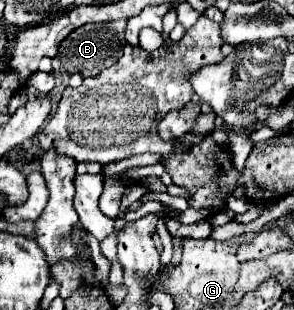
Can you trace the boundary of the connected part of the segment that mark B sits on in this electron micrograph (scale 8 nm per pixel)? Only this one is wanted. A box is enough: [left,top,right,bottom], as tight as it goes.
[52,21,126,77]

